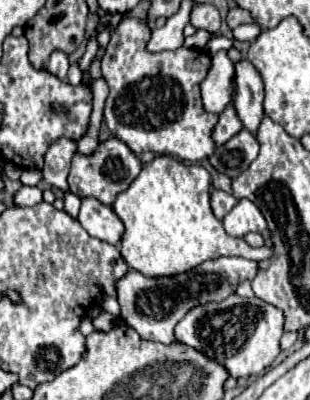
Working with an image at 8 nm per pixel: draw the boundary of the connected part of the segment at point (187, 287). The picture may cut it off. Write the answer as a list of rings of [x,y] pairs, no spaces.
[[[218,257],[176,277],[144,277],[142,273],[128,269],[128,273],[116,281],[116,299],[122,307],[120,319],[134,327],[140,337],[168,345],[174,341],[176,323],[188,313],[188,309],[206,305],[208,301],[222,301],[236,291],[238,283],[254,279],[256,271],[256,261],[244,257]]]

